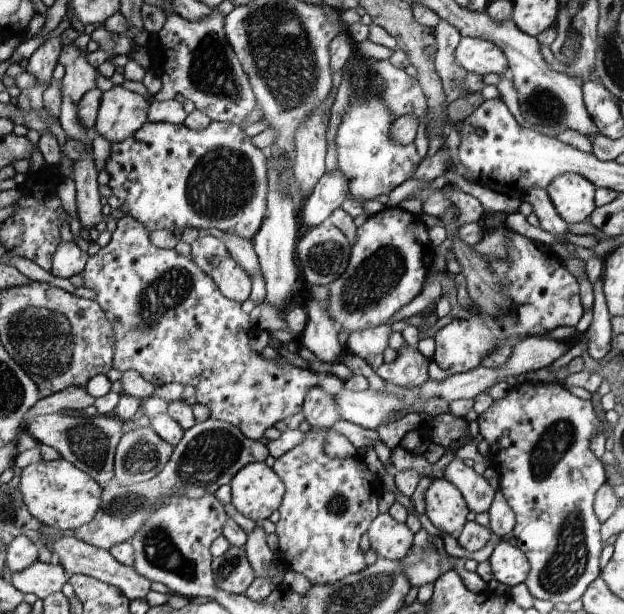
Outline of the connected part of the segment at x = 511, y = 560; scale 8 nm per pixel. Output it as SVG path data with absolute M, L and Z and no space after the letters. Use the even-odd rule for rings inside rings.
M508 538L495 547L489 562L493 579L511 589L525 583L531 572L527 556L519 547L512 546Z

